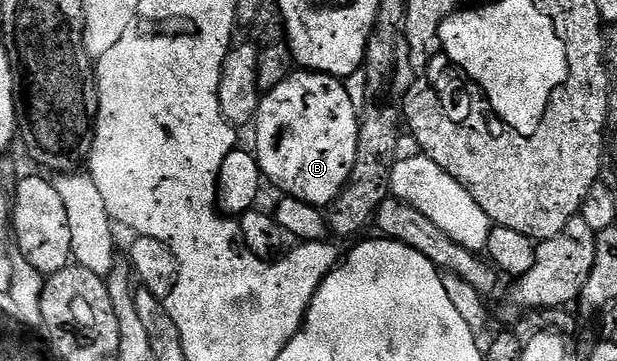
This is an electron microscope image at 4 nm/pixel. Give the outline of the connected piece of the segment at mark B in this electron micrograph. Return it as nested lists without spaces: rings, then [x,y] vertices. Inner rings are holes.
[[[299,69],[288,76],[284,84],[276,84],[271,90],[261,95],[258,104],[258,117],[252,123],[254,130],[253,153],[262,169],[262,177],[267,183],[282,189],[283,195],[304,200],[319,208],[329,207],[338,198],[352,164],[356,164],[356,144],[358,143],[358,124],[360,110],[354,107],[350,94],[346,91],[347,83],[331,74],[316,74]]]

